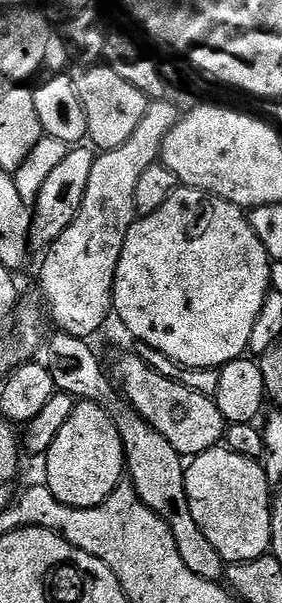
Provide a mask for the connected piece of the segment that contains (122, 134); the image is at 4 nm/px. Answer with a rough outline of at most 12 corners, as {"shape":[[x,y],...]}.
{"shape":[[89,65],[75,82],[87,139],[119,149],[150,100],[115,69]]}

